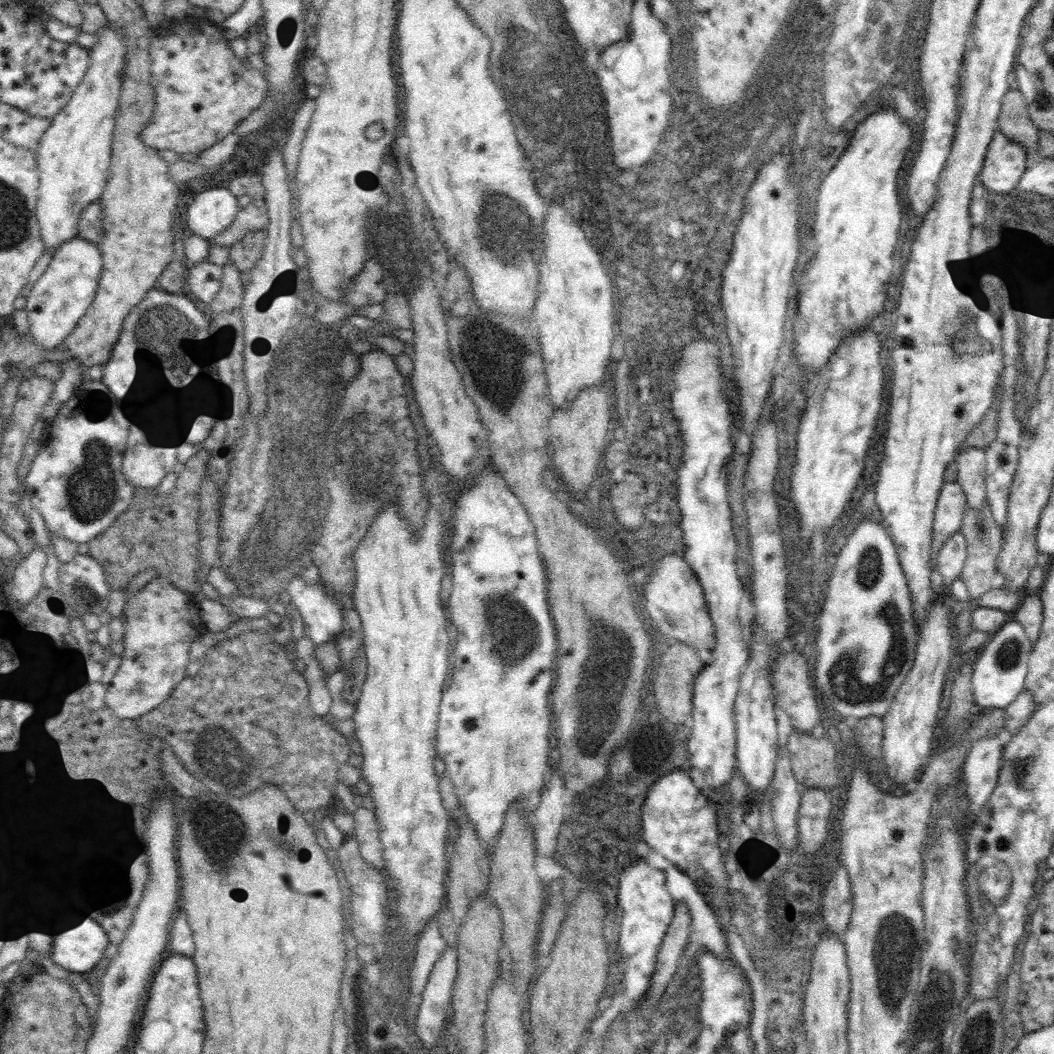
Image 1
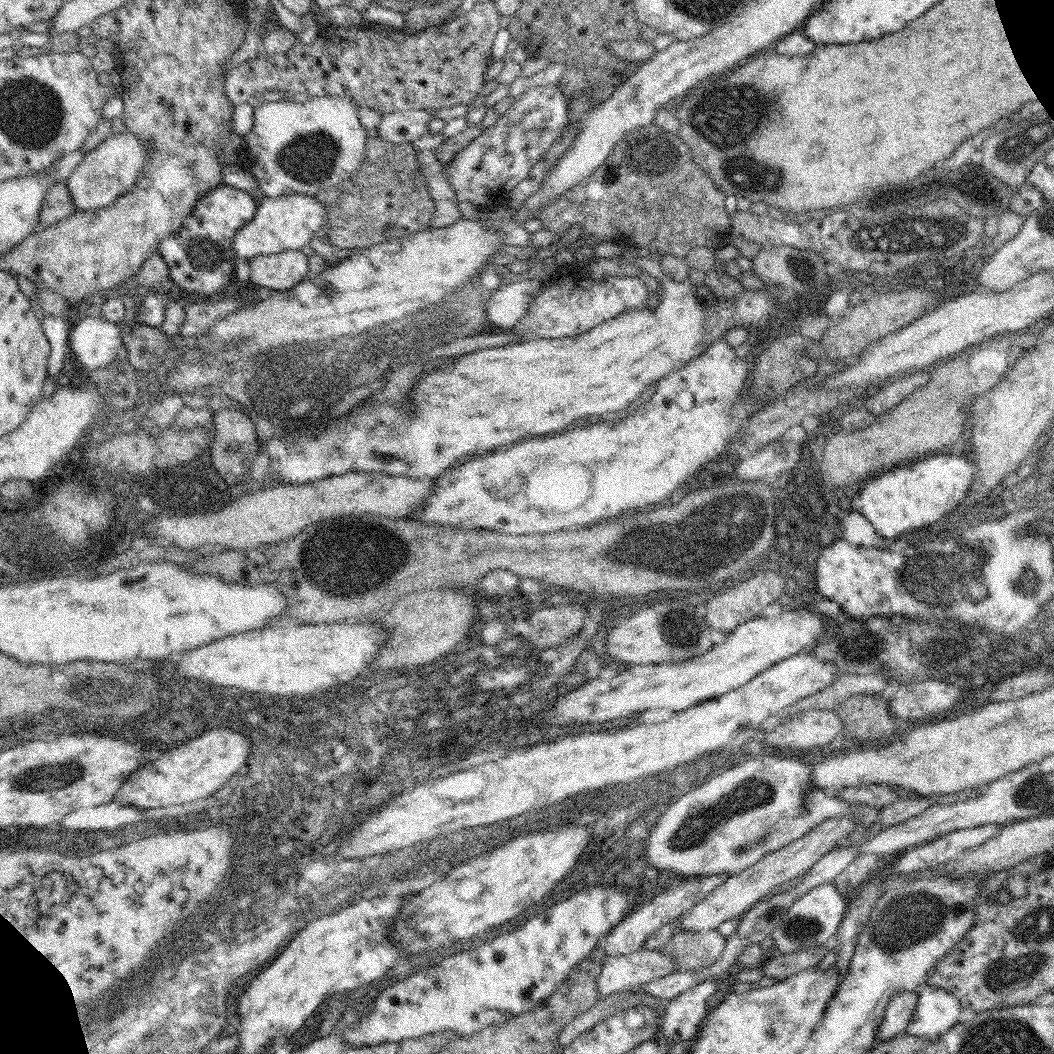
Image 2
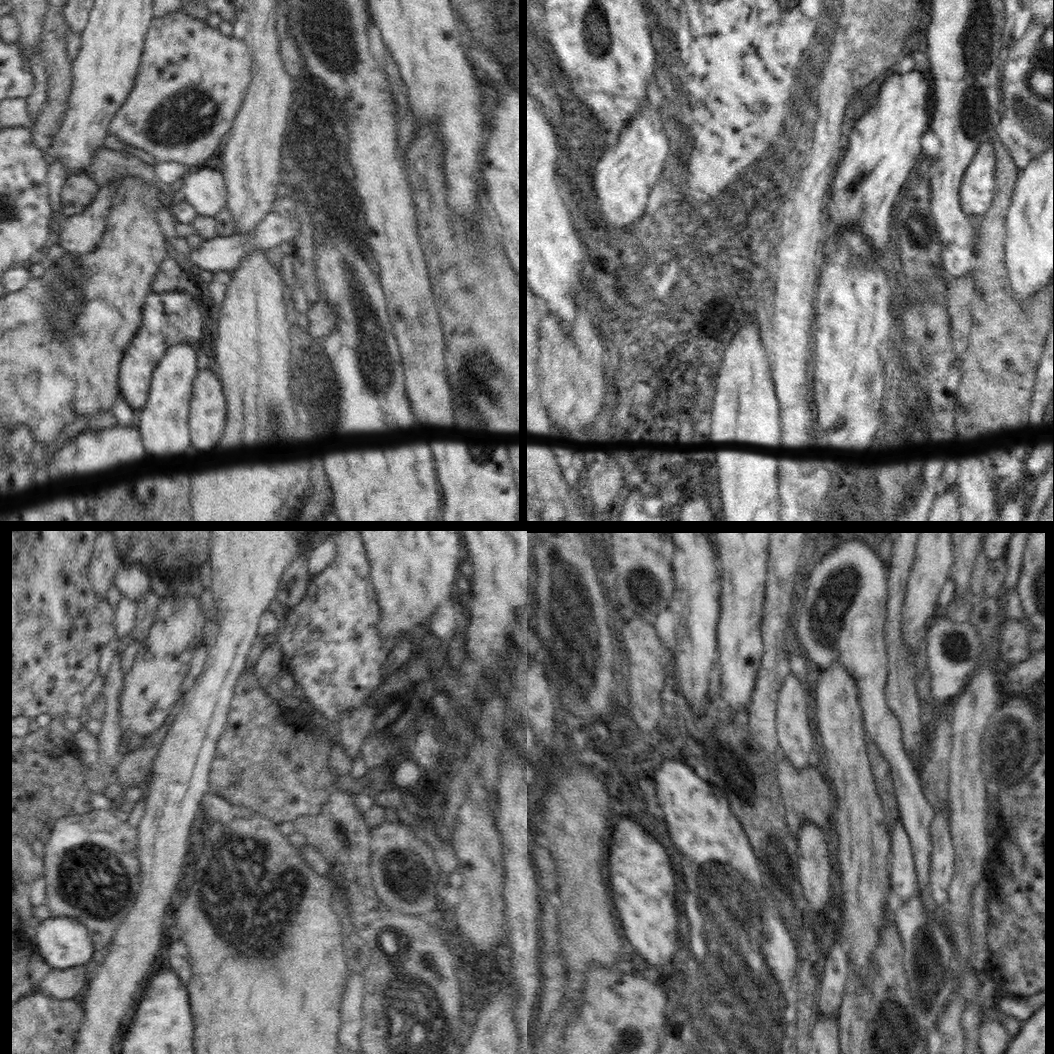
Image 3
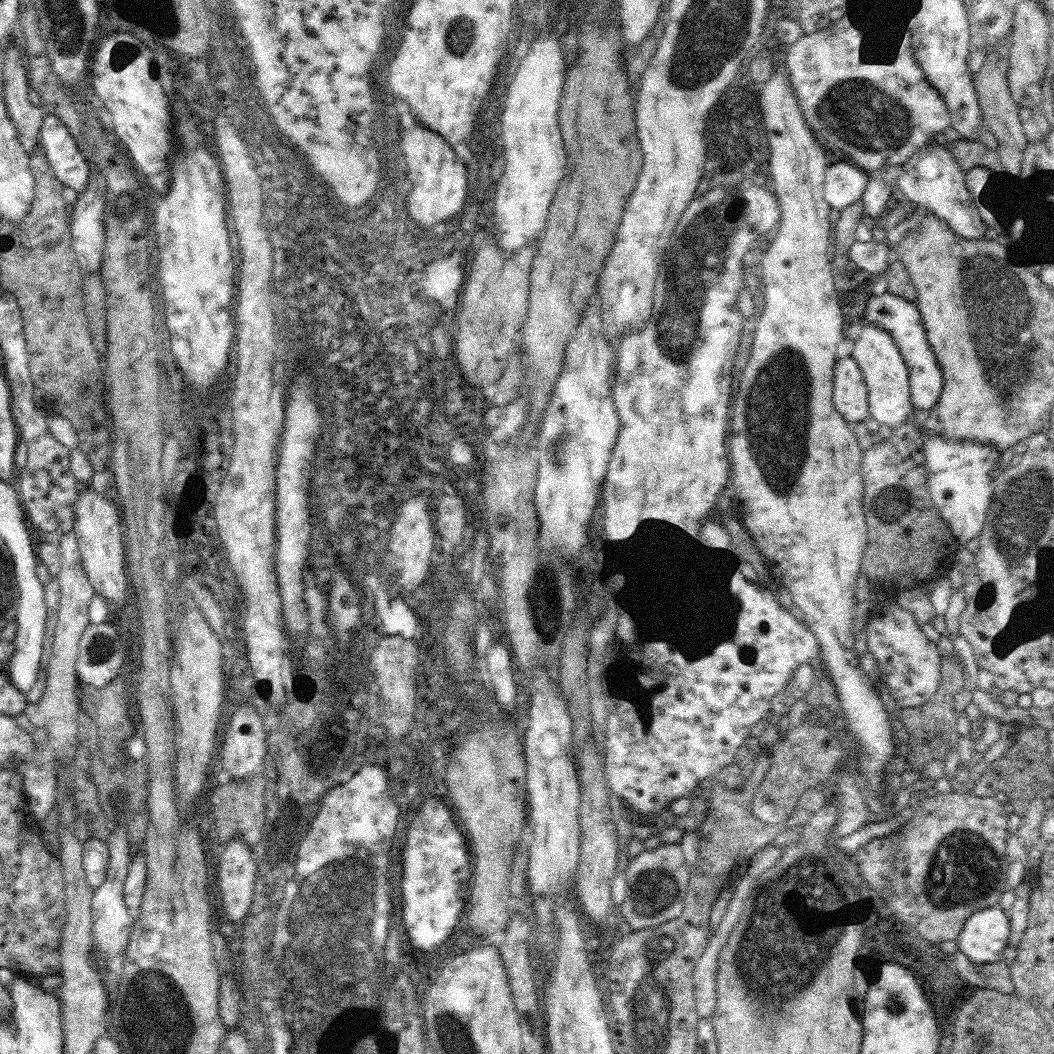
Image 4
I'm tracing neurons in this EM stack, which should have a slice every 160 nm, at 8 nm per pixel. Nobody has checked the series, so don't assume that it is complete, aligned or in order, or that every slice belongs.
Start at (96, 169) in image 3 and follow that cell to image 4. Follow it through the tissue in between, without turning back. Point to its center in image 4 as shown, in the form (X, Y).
(970, 153)

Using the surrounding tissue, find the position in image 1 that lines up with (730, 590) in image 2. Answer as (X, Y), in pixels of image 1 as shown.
(651, 672)

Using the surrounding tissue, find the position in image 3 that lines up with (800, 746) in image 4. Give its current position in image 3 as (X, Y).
(258, 745)

